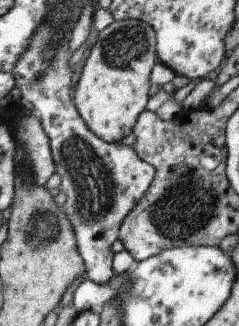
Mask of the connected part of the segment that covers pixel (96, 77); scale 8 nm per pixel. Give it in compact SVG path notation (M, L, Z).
M114 20L98 31L97 41L86 60L73 91L73 103L84 124L99 139L117 144L132 133L149 93L150 71L157 61L155 32L144 21Z

